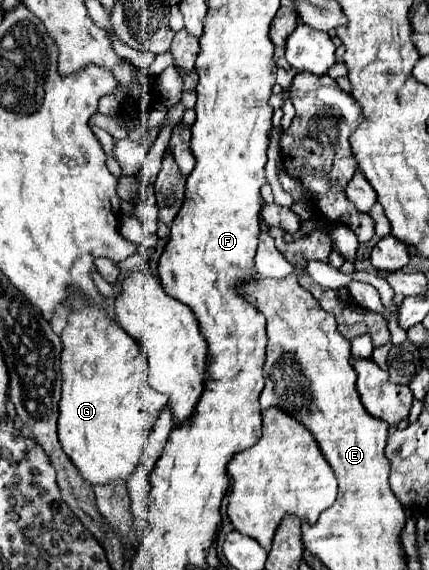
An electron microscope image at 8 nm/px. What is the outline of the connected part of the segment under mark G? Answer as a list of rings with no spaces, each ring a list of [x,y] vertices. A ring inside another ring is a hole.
[[[76,295],[71,309],[67,326],[61,332],[63,392],[59,402],[59,442],[91,486],[127,484],[143,458],[159,412],[169,400],[147,384],[147,362],[141,346],[105,314],[103,306],[89,304]]]

